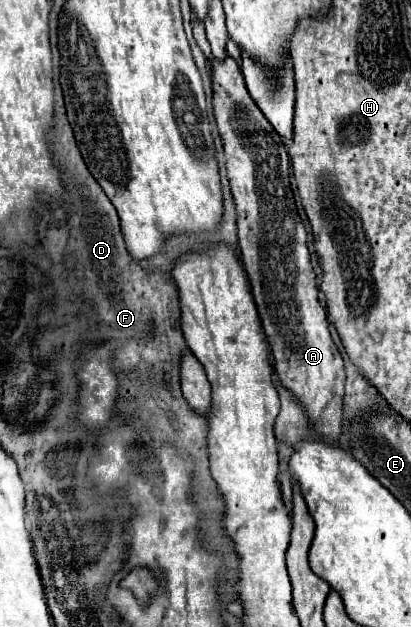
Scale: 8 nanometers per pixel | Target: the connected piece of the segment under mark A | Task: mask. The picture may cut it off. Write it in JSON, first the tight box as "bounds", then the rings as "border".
{"bounds":[212,56,344,442],"border":[[[226,56],[224,62],[214,60],[212,64],[212,84],[214,84],[214,118],[218,132],[224,144],[224,158],[228,180],[232,188],[232,196],[238,210],[238,244],[240,244],[240,258],[244,270],[250,280],[252,296],[262,320],[262,328],[268,338],[268,346],[274,356],[274,368],[280,382],[302,402],[308,410],[308,416],[314,420],[316,432],[322,434],[322,440],[334,442],[340,434],[342,422],[342,396],[344,396],[344,362],[340,358],[338,348],[334,346],[328,330],[326,310],[318,300],[316,288],[316,274],[310,266],[310,254],[306,246],[306,230],[296,212],[294,196],[290,190],[290,158],[282,144],[282,138],[258,110],[256,102],[250,98],[242,72],[238,64]]]}

